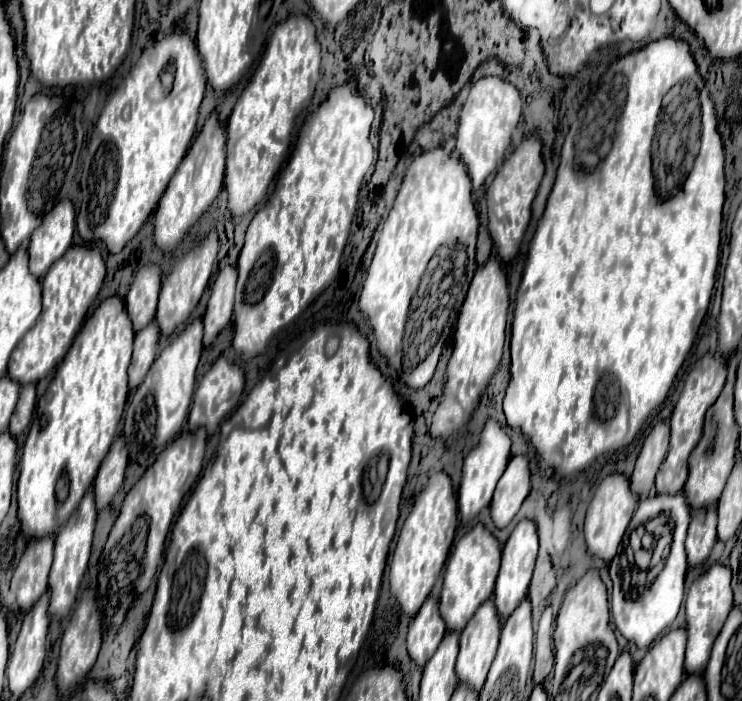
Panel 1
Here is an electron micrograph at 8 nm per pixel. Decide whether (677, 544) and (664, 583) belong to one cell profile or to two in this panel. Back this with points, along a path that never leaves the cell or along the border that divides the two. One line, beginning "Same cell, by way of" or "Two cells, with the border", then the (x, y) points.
Same cell, by way of (674, 564)

